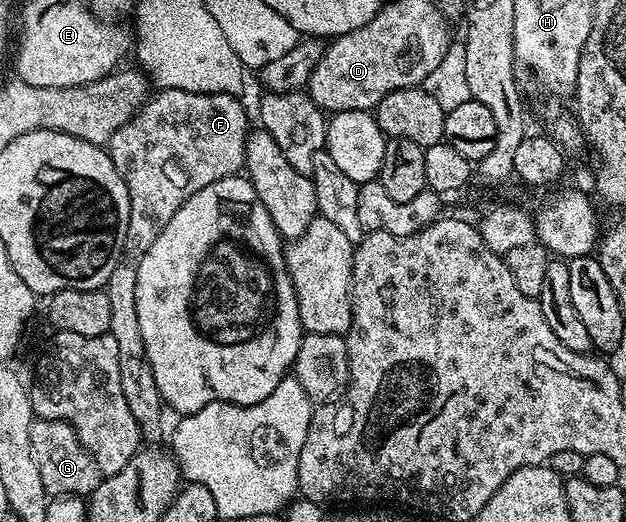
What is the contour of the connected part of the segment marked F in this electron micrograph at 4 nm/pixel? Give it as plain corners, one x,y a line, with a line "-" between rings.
163,89
153,92
141,105
139,111
131,117
108,141
106,146
110,159
118,172
124,174
124,182
130,195
130,219
126,227
124,253
129,258
139,259
154,239
174,219
174,211
186,203
191,193
210,187
210,183
223,177
235,177
244,169
246,139
250,132
248,113
239,96
228,93
198,94
194,91

